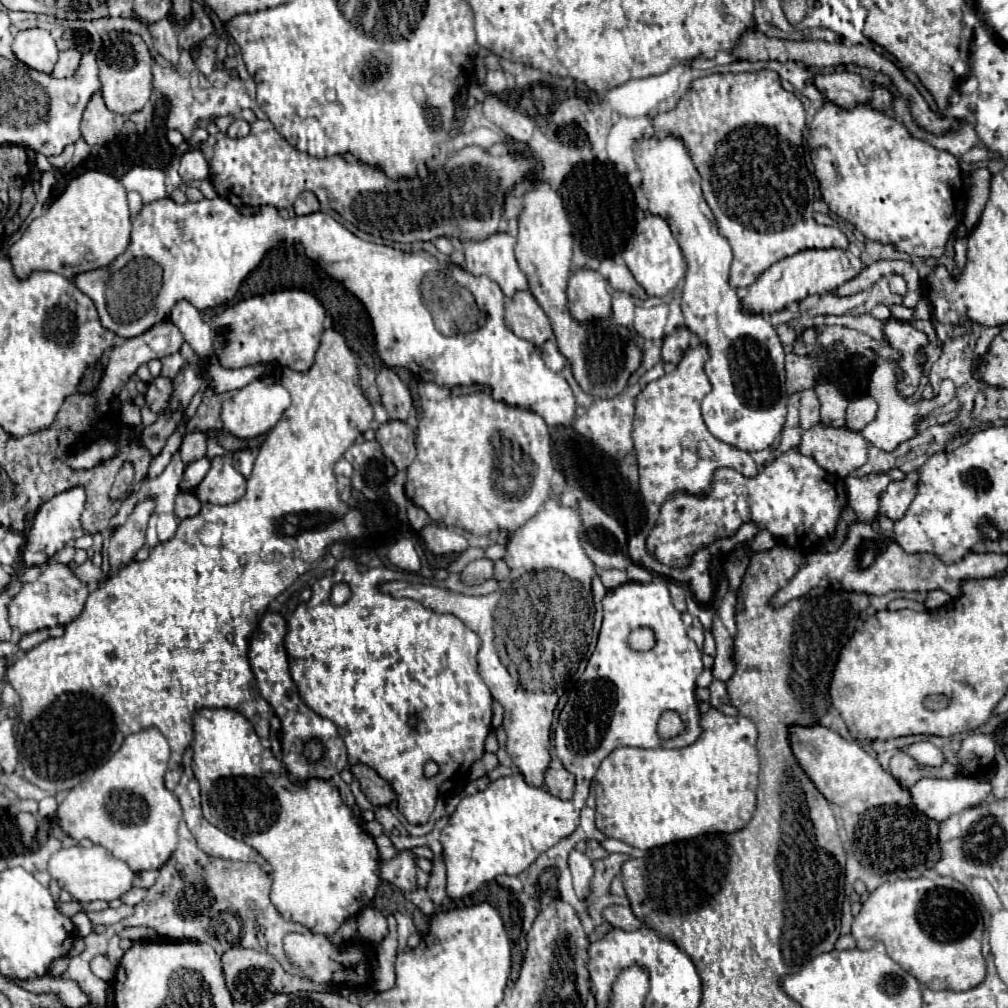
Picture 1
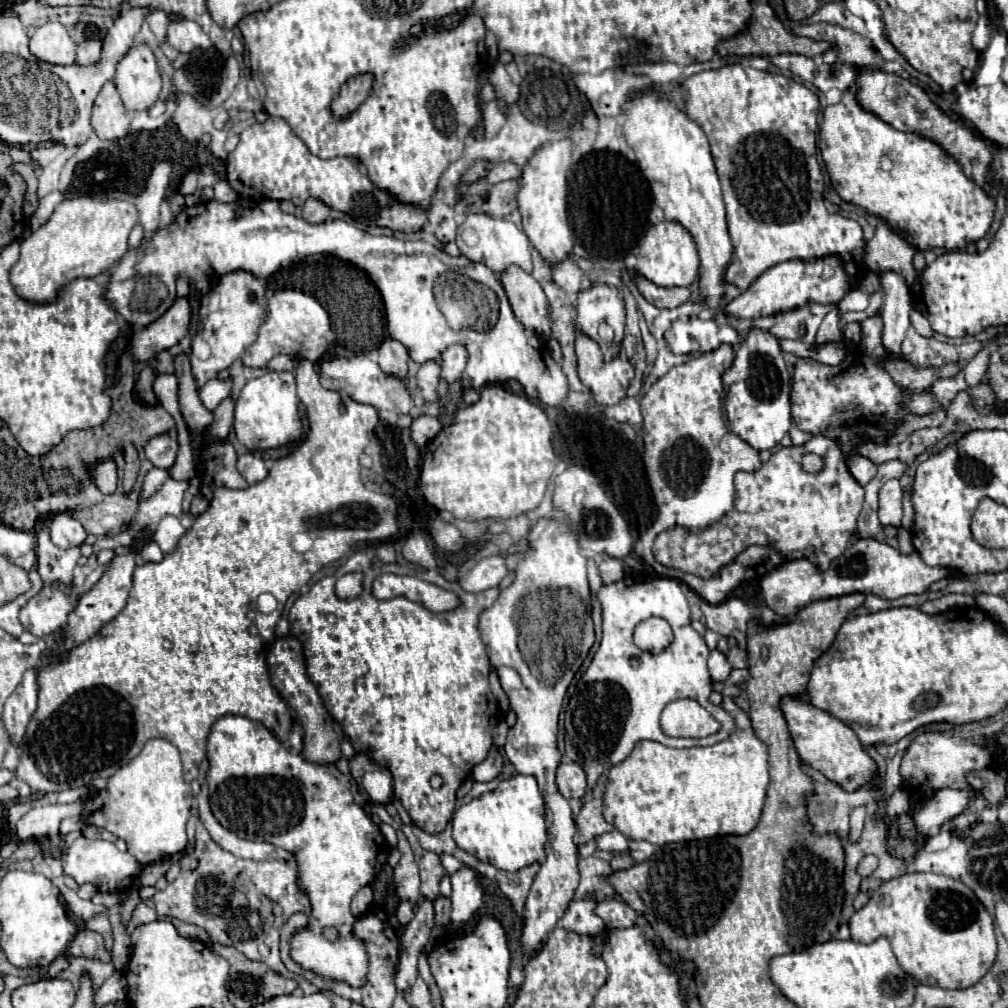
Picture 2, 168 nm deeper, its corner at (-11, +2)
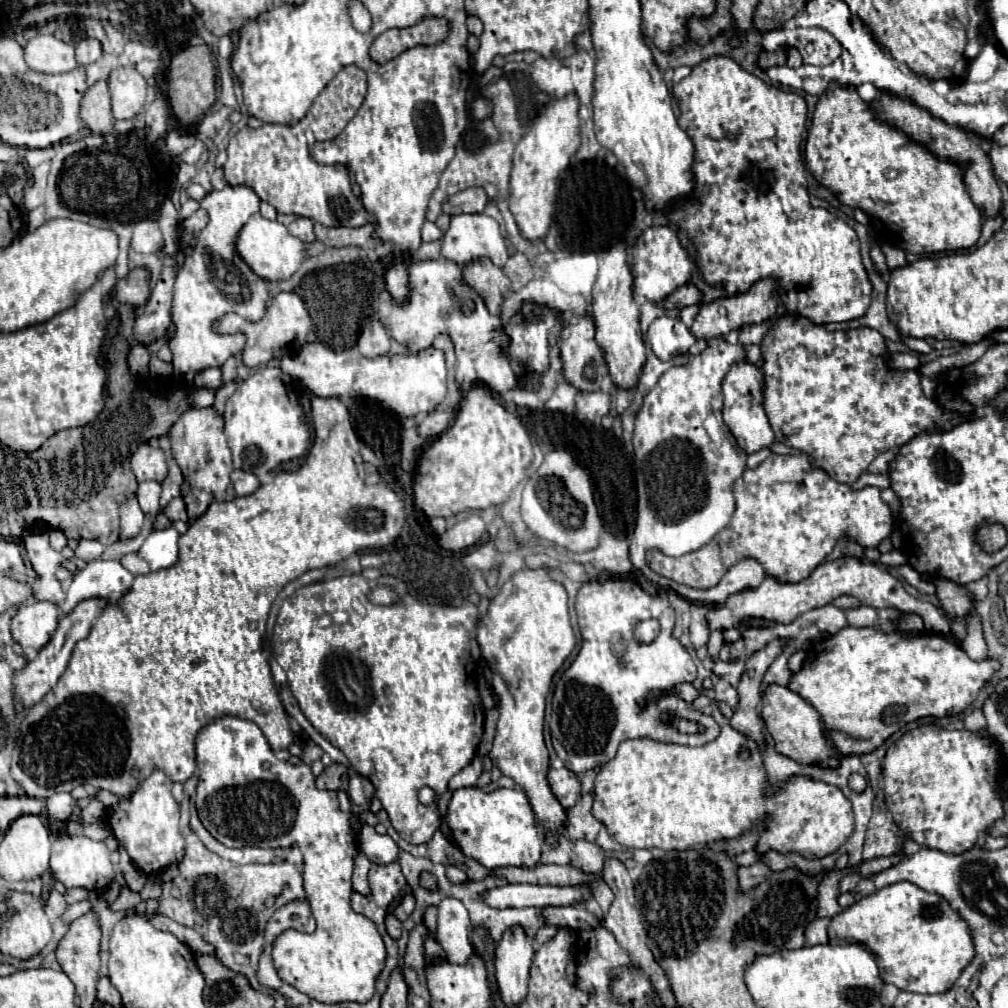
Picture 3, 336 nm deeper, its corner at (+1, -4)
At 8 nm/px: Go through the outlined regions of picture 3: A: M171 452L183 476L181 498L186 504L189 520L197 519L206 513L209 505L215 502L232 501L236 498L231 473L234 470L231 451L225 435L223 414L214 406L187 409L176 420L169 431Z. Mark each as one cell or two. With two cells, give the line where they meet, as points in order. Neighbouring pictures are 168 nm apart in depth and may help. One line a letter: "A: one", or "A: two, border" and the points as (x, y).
A: one

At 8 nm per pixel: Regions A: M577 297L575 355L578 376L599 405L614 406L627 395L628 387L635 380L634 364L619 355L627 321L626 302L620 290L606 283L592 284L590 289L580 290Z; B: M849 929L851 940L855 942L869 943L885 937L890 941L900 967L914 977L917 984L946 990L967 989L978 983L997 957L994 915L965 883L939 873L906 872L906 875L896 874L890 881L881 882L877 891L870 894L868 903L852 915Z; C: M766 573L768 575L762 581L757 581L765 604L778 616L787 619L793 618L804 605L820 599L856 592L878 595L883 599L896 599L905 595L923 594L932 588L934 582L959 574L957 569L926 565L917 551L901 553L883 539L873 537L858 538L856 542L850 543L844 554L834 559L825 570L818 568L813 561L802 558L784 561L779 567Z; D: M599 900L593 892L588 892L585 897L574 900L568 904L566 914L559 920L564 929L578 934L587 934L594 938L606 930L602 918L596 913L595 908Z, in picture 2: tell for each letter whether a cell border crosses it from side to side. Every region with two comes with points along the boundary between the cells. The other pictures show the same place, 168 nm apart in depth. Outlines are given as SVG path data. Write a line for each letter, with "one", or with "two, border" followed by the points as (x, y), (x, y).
A: two, border (577, 330), (587, 334), (601, 348), (606, 359), (618, 355)
B: one
C: one
D: one

